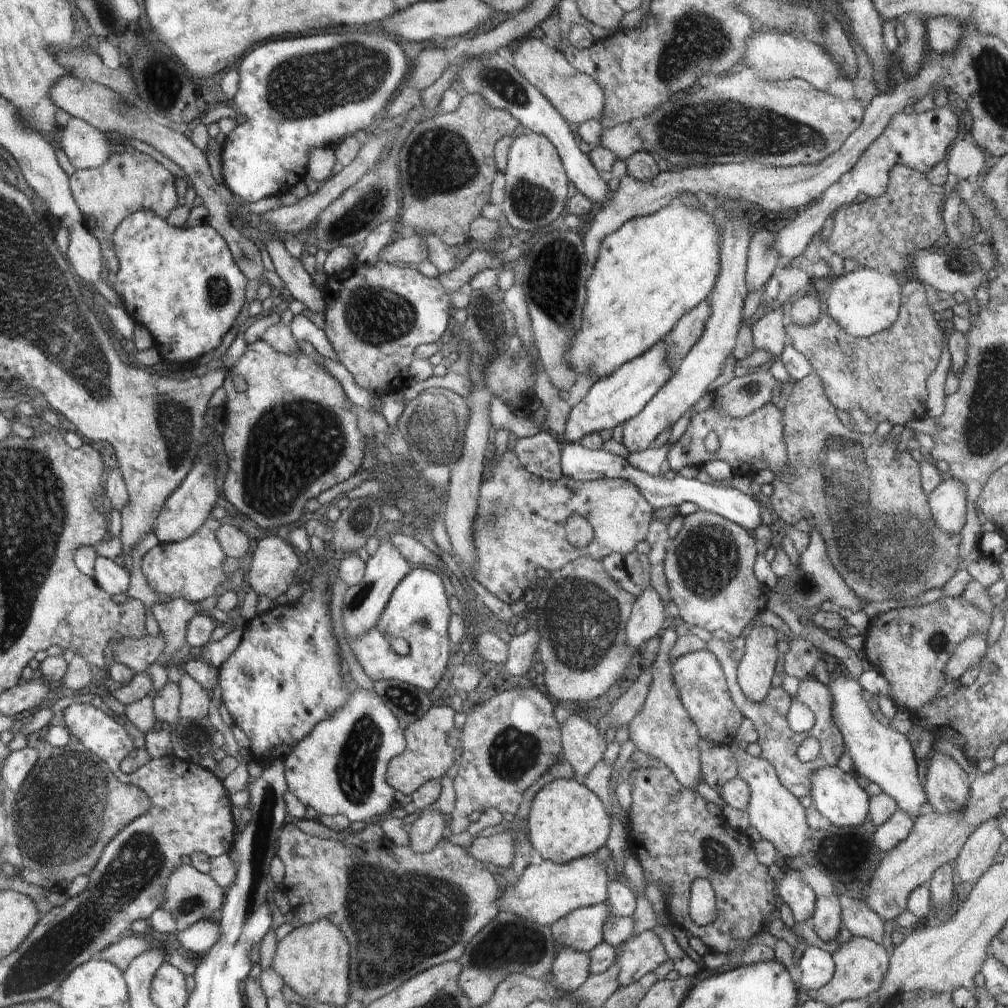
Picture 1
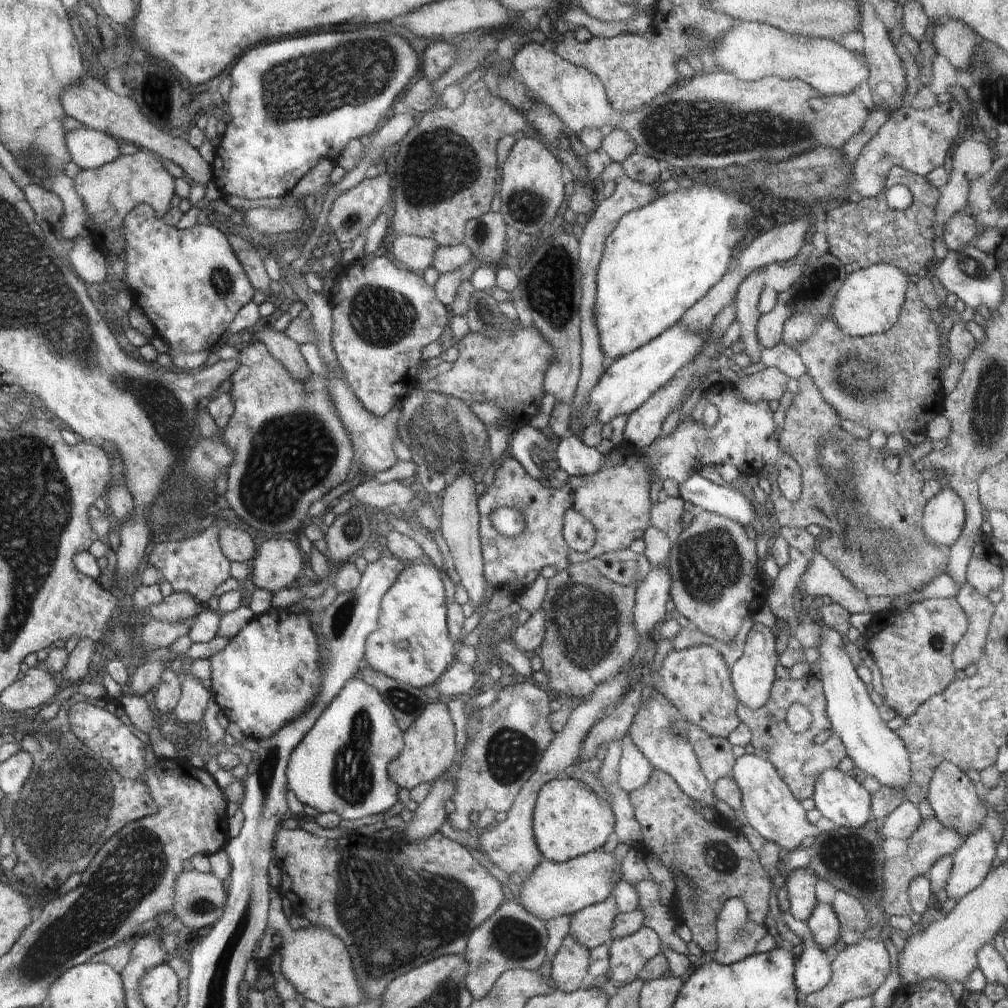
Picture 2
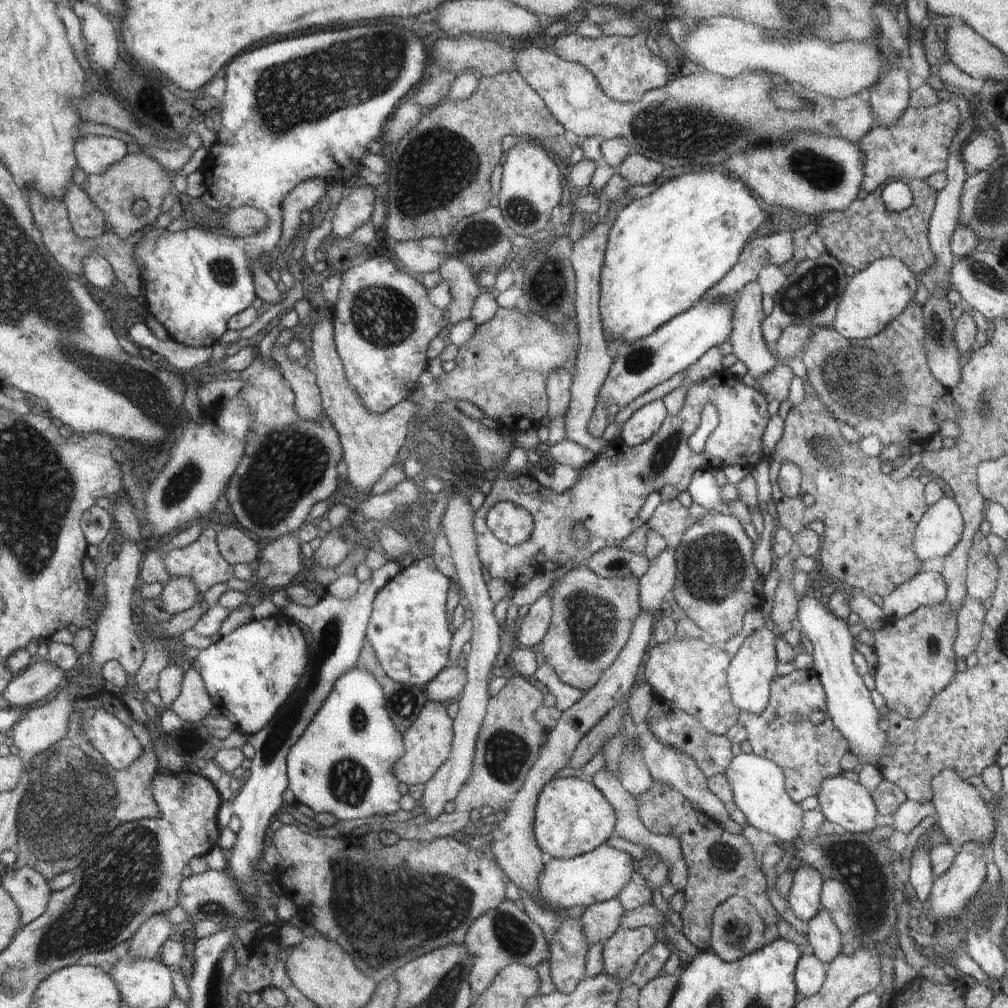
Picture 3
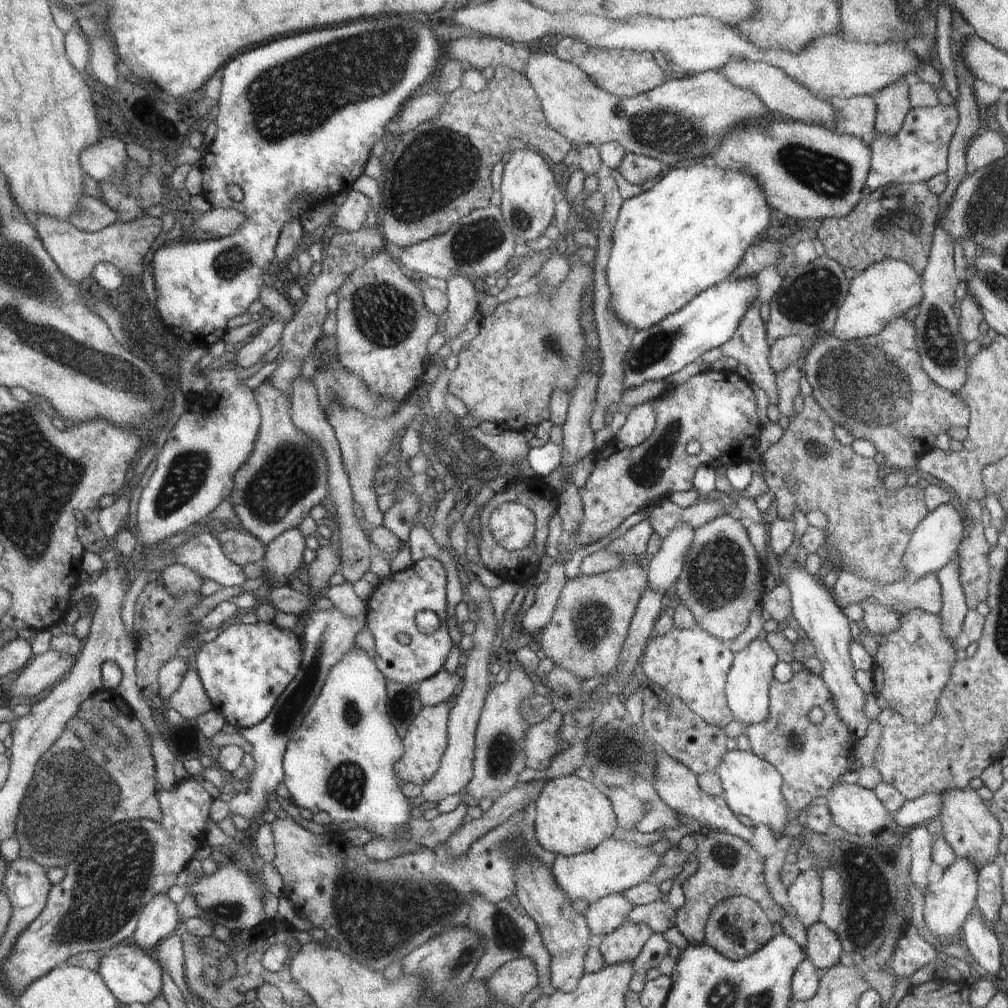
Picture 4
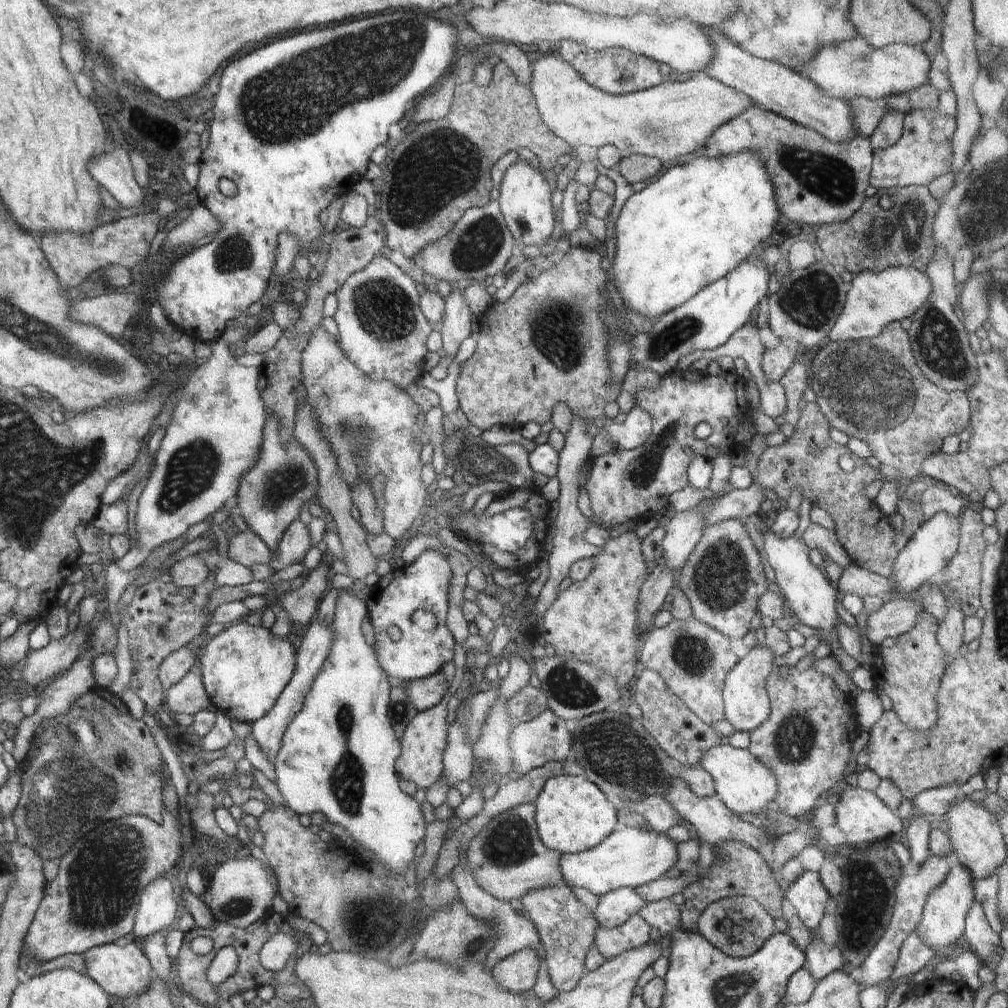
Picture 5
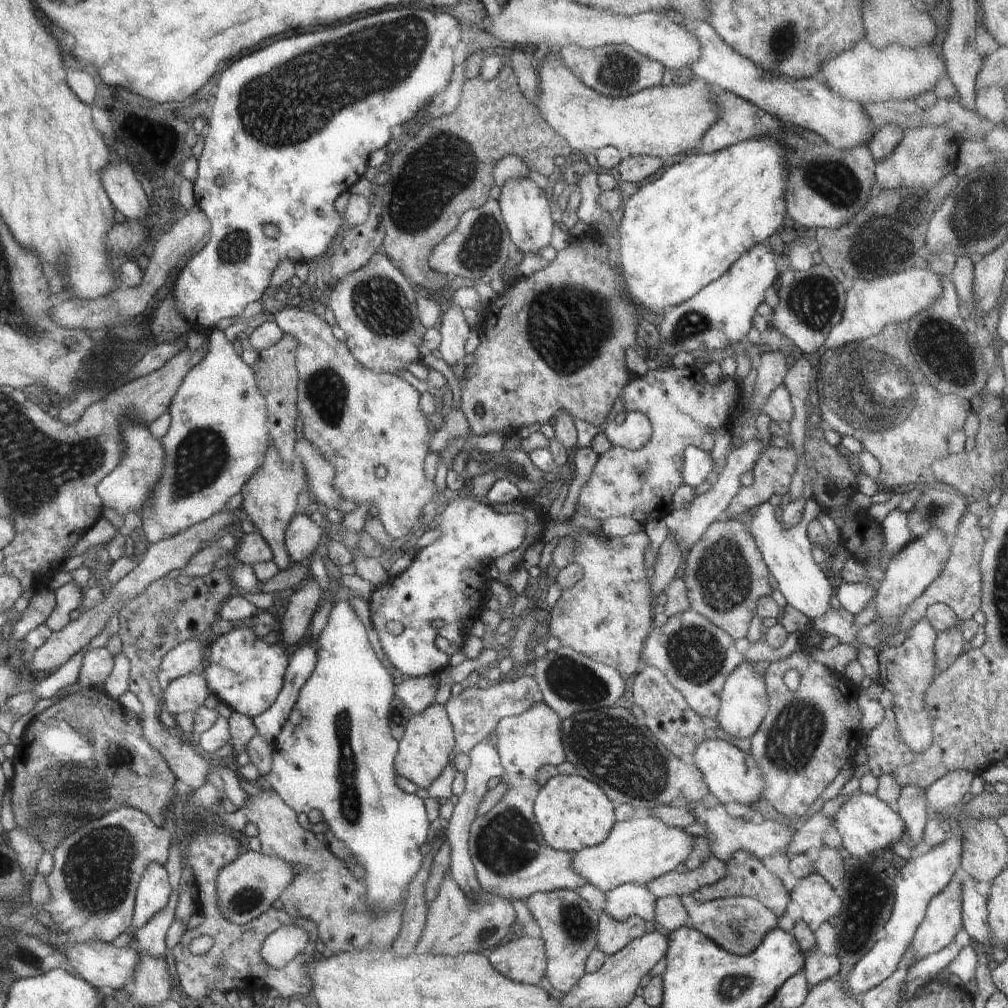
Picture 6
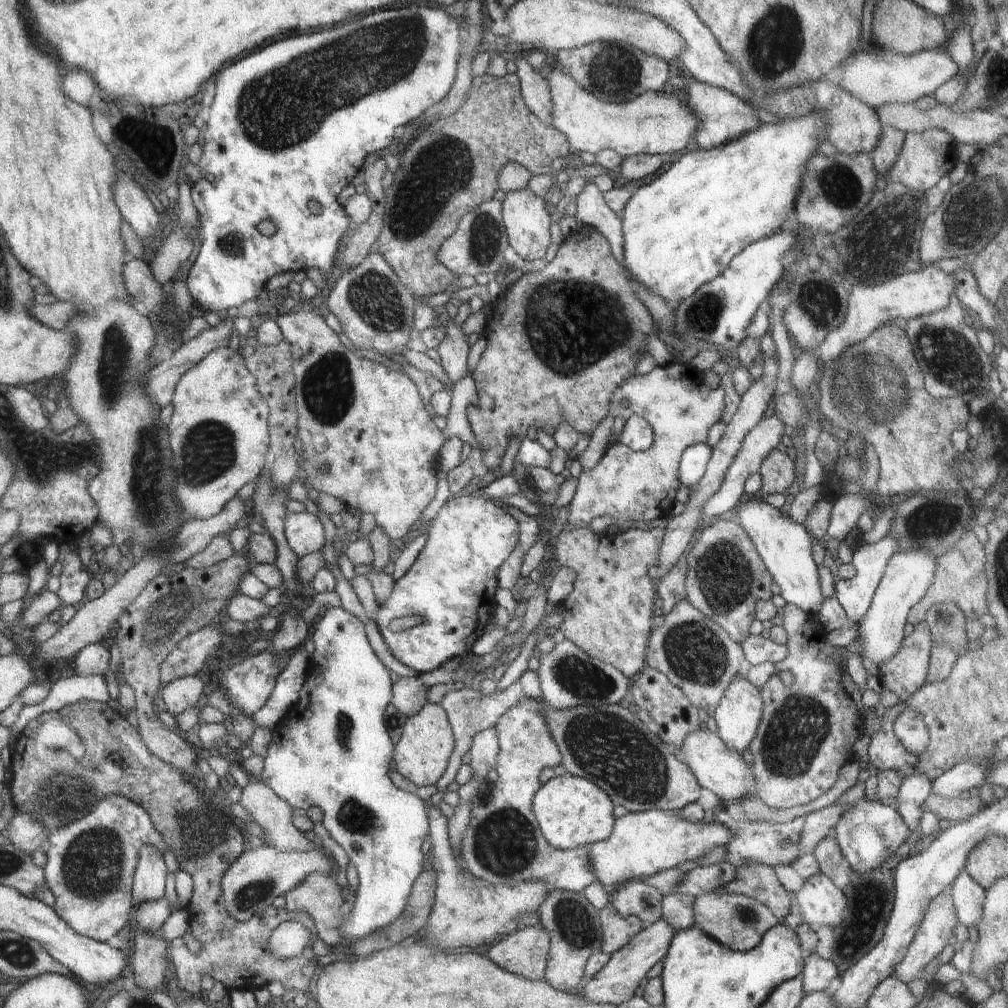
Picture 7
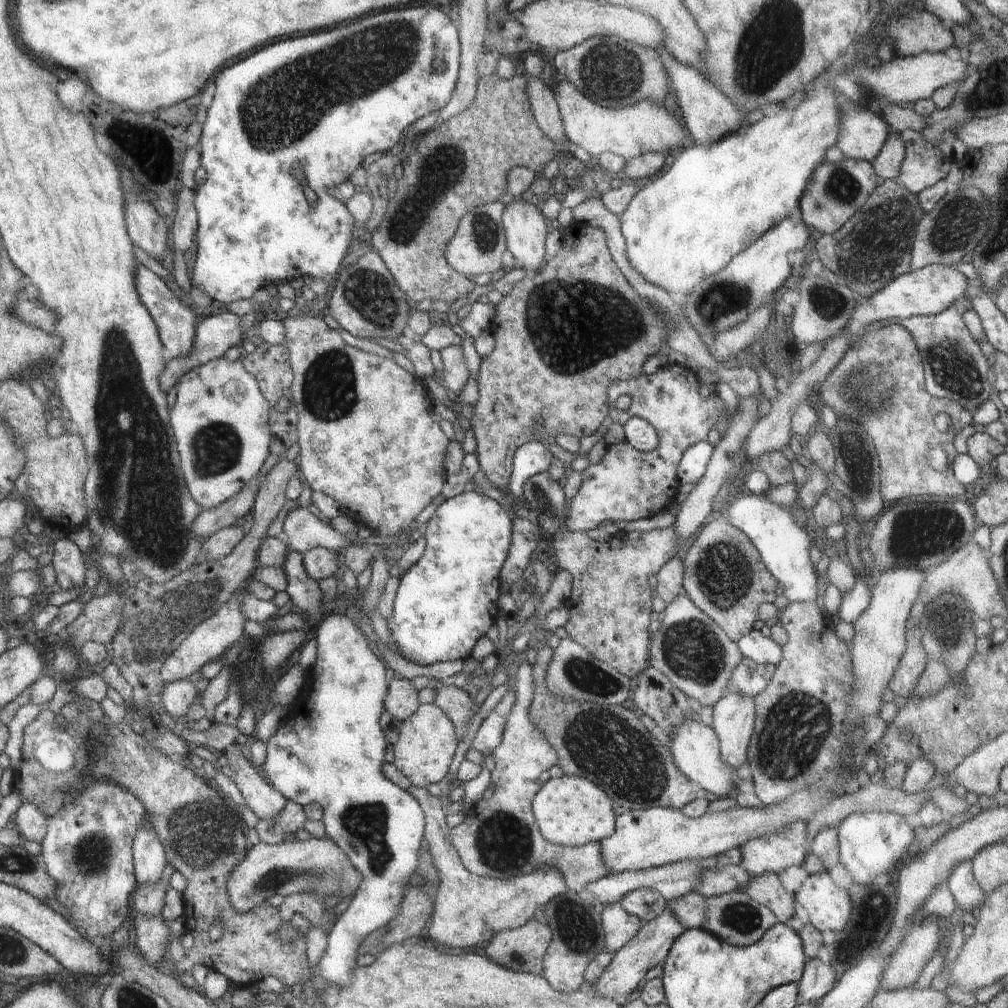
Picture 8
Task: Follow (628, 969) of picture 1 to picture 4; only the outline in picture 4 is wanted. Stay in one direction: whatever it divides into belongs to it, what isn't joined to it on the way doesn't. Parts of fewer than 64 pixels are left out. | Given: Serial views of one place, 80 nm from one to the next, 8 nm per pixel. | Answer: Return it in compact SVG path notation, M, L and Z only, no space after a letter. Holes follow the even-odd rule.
M626 920L613 933L605 934L599 949L606 966L632 963L652 936L650 929L645 924Z

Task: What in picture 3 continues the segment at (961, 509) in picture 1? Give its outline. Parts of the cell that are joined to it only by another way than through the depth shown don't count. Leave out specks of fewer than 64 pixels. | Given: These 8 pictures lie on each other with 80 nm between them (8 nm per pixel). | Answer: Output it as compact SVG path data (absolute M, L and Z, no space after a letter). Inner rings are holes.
M942 495L937 503L927 507L913 540L921 565L938 556L945 557L961 539L963 526L963 516L954 497Z

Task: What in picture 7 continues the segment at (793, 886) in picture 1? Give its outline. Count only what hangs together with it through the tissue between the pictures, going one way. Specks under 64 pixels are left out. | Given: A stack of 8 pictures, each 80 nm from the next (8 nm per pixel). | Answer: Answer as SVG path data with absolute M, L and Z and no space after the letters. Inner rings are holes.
M820 872L805 880L804 886L793 894L793 900L798 904L805 922L815 931L821 926L836 928L846 908L843 891Z

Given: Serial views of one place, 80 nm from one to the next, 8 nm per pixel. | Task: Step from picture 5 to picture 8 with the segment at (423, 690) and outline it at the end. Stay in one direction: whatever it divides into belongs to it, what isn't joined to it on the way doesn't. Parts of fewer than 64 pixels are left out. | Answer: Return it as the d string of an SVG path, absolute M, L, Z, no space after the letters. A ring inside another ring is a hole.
M393 678L390 681L389 697L385 700L385 710L398 720L410 718L419 707L419 690L412 685L412 681L405 678Z

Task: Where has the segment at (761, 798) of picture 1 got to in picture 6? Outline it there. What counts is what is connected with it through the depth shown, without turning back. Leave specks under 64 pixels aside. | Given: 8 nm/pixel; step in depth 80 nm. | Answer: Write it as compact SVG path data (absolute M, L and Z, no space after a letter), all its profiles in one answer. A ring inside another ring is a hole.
M709 734L708 738L696 747L692 756L691 761L705 775L705 781L710 787L710 792L723 805L737 802L751 807L754 802L758 802L763 797L768 781L763 777L757 762L749 752L742 751L736 745Z

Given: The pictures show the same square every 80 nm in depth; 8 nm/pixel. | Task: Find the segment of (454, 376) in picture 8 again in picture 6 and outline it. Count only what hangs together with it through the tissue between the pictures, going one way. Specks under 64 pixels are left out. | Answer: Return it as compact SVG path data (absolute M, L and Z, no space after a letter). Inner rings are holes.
M454 304L445 306L444 318L440 324L441 343L439 351L442 359L451 367L456 362L461 362L466 356L464 345L470 334L470 327L466 323L462 309Z

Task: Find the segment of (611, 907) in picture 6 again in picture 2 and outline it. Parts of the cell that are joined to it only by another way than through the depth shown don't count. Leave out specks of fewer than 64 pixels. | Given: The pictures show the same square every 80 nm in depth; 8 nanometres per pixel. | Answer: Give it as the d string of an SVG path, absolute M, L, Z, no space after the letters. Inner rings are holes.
M614 896L604 902L587 906L574 913L569 925L569 932L576 936L578 942L588 950L613 942L613 922L618 914L618 906Z

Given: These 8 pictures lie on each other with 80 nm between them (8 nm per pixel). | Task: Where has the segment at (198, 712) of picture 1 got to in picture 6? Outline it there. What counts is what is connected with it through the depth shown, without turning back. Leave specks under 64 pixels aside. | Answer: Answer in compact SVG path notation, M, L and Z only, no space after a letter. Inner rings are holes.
M192 672L167 684L162 707L172 716L180 713L194 714L206 702L209 693L202 673Z

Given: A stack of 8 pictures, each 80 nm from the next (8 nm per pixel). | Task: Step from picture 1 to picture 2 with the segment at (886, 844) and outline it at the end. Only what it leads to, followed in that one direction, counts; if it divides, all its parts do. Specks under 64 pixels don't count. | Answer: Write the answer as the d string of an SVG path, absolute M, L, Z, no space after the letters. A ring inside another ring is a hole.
M904 800L880 823L879 831L884 841L887 838L907 839L918 828L922 820L919 811L919 807L914 803Z

